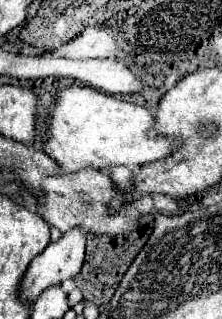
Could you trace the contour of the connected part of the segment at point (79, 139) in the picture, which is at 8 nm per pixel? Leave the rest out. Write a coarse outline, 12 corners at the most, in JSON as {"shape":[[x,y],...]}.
{"shape":[[93,87],[59,91],[43,149],[67,173],[145,165],[181,139],[151,109]]}

